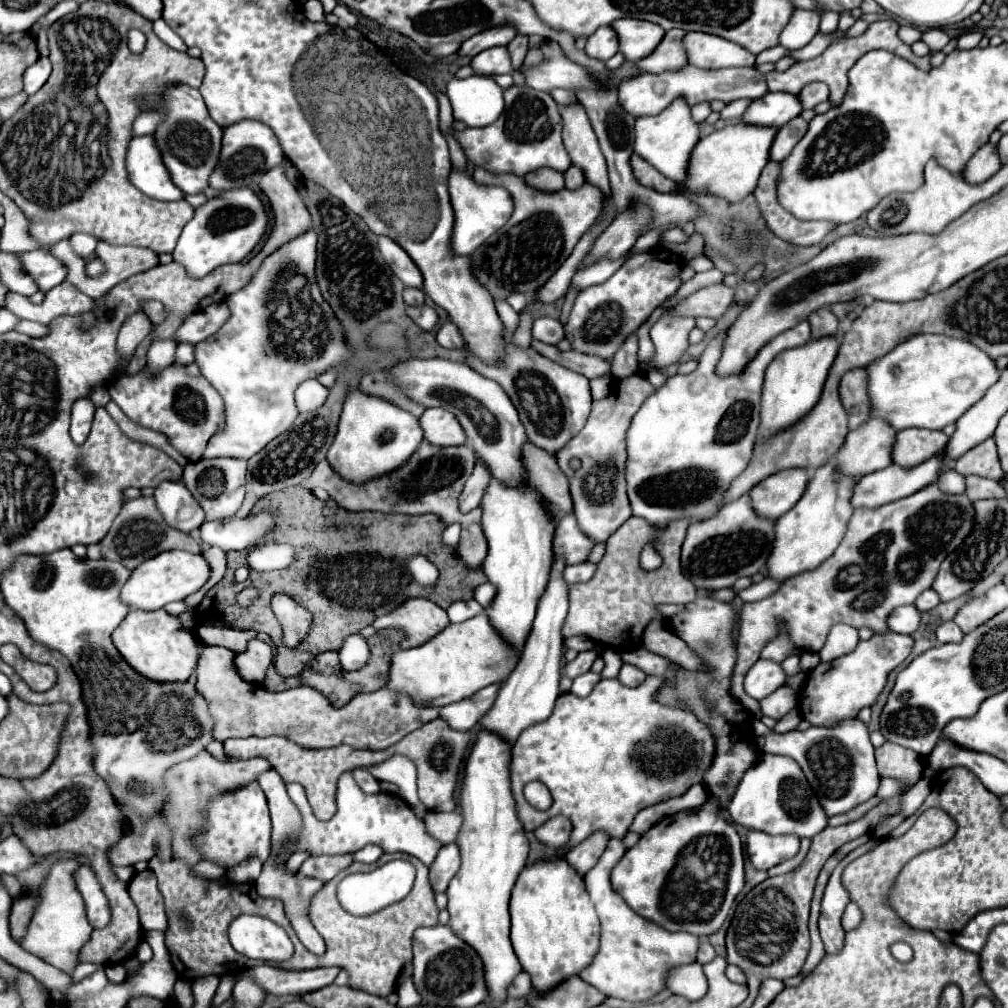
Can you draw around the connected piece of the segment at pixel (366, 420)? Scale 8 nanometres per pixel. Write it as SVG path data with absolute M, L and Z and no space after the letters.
M351 389L343 403L339 431L327 459L339 475L347 477L347 481L367 481L403 465L403 461L407 461L407 457L411 457L411 453L419 447L421 439L423 429L419 419L409 411L403 411L383 397L365 395L359 389Z

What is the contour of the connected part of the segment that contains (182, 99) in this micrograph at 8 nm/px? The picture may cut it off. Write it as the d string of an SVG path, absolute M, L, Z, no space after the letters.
M173 85L167 89L157 109L163 109L167 119L159 125L155 137L175 185L179 185L179 189L183 189L187 195L203 193L209 187L209 177L219 161L223 129L211 121L199 91L187 85Z

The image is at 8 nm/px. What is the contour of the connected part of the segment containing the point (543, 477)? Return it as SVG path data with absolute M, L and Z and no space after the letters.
M527 443L523 449L523 461L531 475L531 481L537 485L539 493L555 505L559 515L569 515L573 511L573 501L569 493L569 481L559 469L553 455L543 449Z

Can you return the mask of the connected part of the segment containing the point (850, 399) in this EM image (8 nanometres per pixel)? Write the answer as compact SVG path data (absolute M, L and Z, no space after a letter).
M853 369L843 375L839 387L841 403L849 415L849 429L857 429L871 417L871 399L867 391L867 371Z

